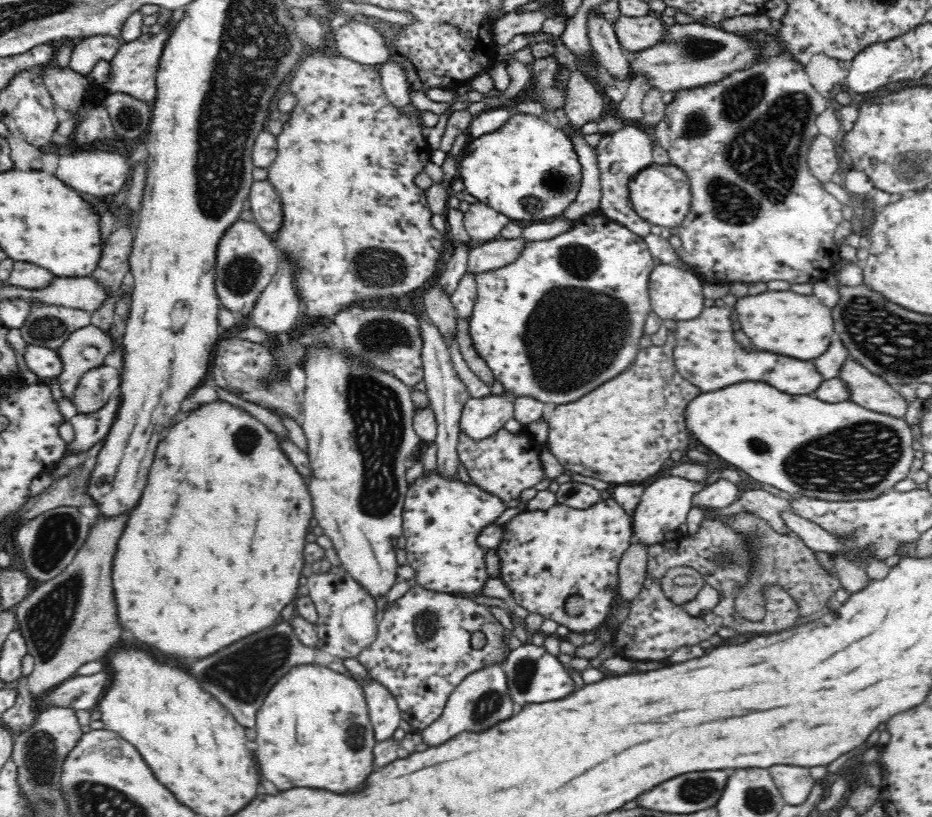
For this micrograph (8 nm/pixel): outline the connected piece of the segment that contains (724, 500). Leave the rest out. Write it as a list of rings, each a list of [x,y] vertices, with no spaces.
[[[720,477],[718,480],[705,486],[692,497],[692,506],[697,506],[704,511],[716,510],[730,506],[741,495],[738,484]]]

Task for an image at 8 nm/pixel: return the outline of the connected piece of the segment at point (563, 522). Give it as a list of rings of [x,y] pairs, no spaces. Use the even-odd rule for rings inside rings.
[[[612,496],[601,498],[587,510],[576,510],[557,503],[546,511],[524,511],[514,516],[504,525],[504,540],[496,549],[500,558],[499,578],[512,593],[512,606],[518,605],[529,613],[541,614],[546,620],[554,620],[559,625],[566,626],[571,632],[589,633],[596,627],[602,629],[610,614],[612,600],[617,595],[620,558],[633,543],[632,520]],[[572,595],[584,599],[584,610],[576,616],[568,616],[564,608],[565,600]]]

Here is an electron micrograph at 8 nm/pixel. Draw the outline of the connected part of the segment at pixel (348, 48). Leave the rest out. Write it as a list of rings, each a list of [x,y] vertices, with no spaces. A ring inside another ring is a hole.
[[[347,19],[346,23],[332,34],[334,36],[336,50],[340,55],[353,62],[358,62],[363,66],[381,66],[392,56],[383,36],[380,35],[372,25],[366,25],[366,23],[362,21]]]

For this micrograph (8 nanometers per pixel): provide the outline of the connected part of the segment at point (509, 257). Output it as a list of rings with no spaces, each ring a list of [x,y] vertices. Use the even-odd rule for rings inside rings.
[[[522,236],[515,239],[499,237],[492,241],[486,241],[479,247],[470,248],[466,273],[477,275],[514,262],[520,256],[520,252],[524,250],[526,242],[529,240]]]

